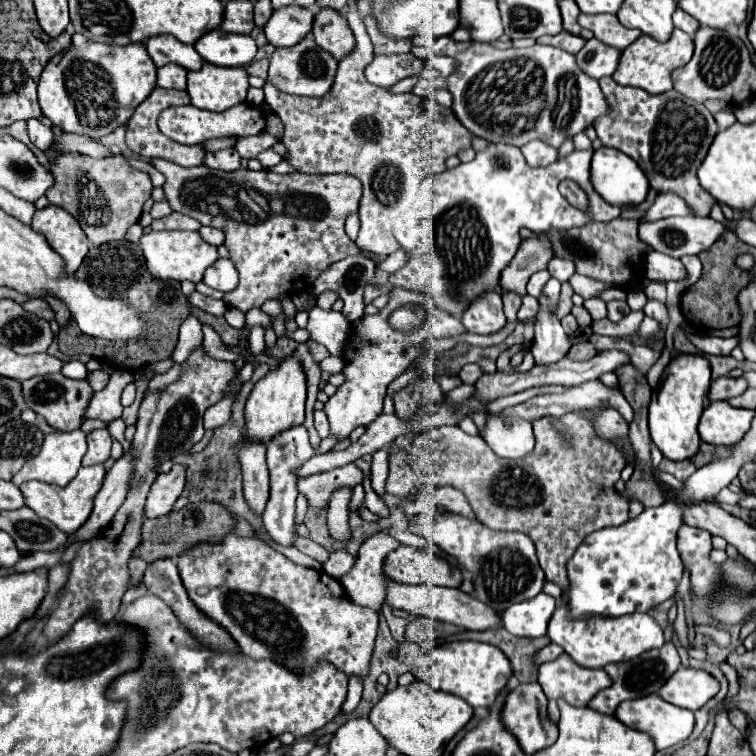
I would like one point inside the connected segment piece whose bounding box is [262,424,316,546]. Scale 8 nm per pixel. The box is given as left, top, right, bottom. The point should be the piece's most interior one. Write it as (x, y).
(286, 451)

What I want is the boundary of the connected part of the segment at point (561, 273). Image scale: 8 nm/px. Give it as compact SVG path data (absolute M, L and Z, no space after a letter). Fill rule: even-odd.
M552 258L548 264L548 272L560 282L568 282L576 272L576 266L572 266L572 262L568 262L566 258Z

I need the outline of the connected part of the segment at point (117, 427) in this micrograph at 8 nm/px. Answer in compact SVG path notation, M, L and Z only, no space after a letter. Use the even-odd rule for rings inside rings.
M114 420L114 422L110 422L110 424L108 424L108 430L110 430L112 438L114 438L114 440L118 440L118 442L122 444L124 454L126 454L126 452L130 450L130 440L126 440L126 436L124 436L124 428L126 428L126 424L124 424L122 420Z

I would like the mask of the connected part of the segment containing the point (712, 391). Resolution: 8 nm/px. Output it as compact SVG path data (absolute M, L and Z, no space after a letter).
M730 376L716 378L716 380L712 380L712 386L708 388L708 402L730 400L732 396L740 396L746 388L748 388L748 382L744 376L740 376L740 378L730 378Z

